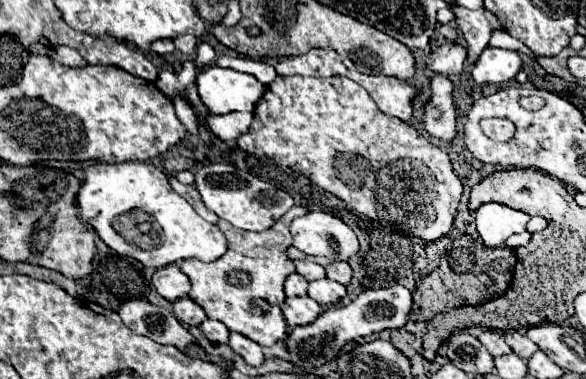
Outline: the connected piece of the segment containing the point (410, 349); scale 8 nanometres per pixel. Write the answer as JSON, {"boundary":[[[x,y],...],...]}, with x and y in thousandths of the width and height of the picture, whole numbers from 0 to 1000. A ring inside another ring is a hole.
{"boundary":[[[691,865],[667,876],[667,908],[671,908],[677,923],[684,923],[695,945],[705,945],[705,939],[712,934],[708,887],[705,887],[701,876],[695,876]]]}

